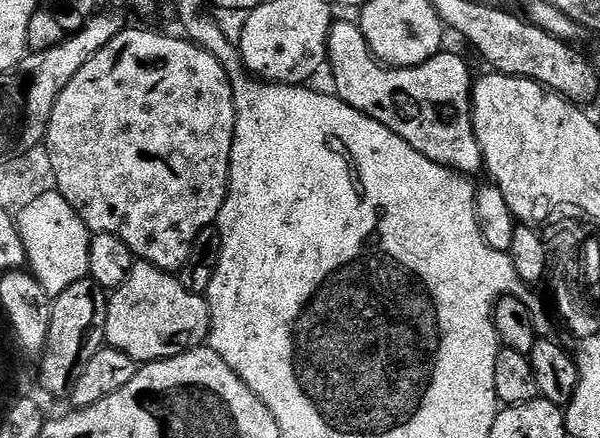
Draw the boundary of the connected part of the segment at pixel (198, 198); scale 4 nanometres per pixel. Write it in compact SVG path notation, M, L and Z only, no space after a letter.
M125 27L124 31L119 32L106 47L98 50L98 54L94 54L94 58L90 58L90 62L86 62L86 66L82 66L78 74L74 74L66 90L62 90L50 114L46 137L50 161L57 178L56 191L62 194L62 198L66 198L66 202L70 202L70 206L74 206L74 210L80 215L88 231L93 234L117 236L122 242L126 242L126 246L132 251L137 261L152 264L156 268L162 268L171 273L187 265L192 258L192 249L207 233L204 231L211 224L213 227L220 219L224 199L228 196L230 150L236 129L232 81L229 80L226 70L222 70L218 58L211 56L205 48L193 44L187 38L177 36L163 36L160 32L147 32L144 28Z

